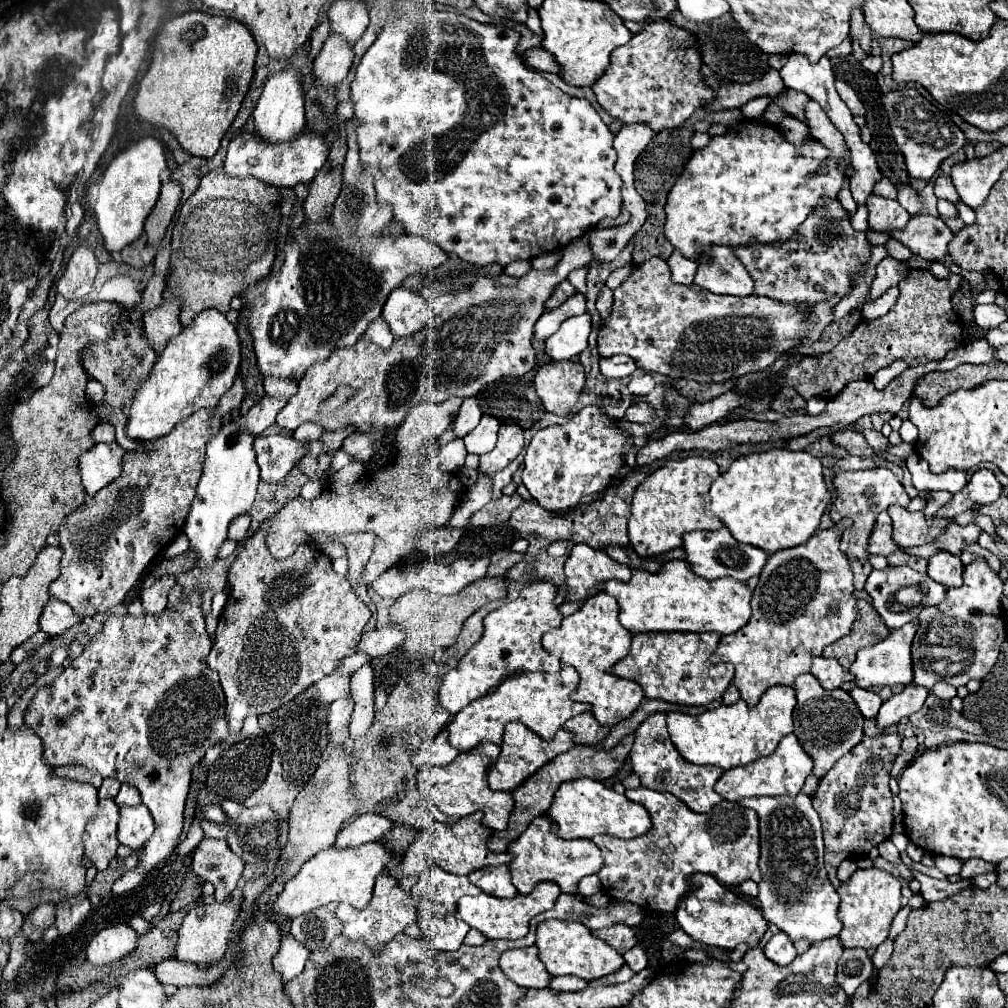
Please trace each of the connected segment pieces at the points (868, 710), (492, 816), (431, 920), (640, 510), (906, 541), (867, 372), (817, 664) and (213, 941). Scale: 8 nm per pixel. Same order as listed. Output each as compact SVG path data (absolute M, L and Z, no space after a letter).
M854 687L850 691L850 695L856 701L856 705L858 705L858 709L860 709L860 713L864 717L870 717L870 719L876 717L876 713L878 713L878 709L882 705L882 699L876 693L866 691L866 689L860 689L860 687Z
M480 743L476 749L468 753L460 753L452 763L444 767L424 765L418 769L418 789L424 799L432 801L442 813L466 817L476 811L484 813L484 825L492 831L502 831L508 825L510 811L514 809L514 799L510 793L500 793L488 789L488 769L496 763L500 747L494 743Z
M432 867L430 871L422 873L418 883L410 890L412 897L420 897L420 905L418 905L418 919L416 923L408 925L402 933L412 937L412 939L420 939L428 949L439 952L452 952L456 951L466 933L470 931L470 925L464 923L462 919L456 917L456 905L458 905L458 899L462 895L478 895L480 889L476 885L472 885L468 881L468 877L460 877L460 875L452 875L452 873L446 873L442 871L440 867Z
M686 457L678 461L666 461L660 469L644 479L636 487L632 499L632 515L628 519L628 537L632 549L640 557L652 557L666 553L682 545L682 535L688 531L704 529L716 531L722 527L712 515L704 511L704 493L708 493L710 483L720 475L718 465L712 459L704 457Z
M890 505L888 515L892 519L892 537L900 547L914 547L934 541L944 529L926 525L922 511L910 513L900 505Z
M928 269L908 271L906 279L898 283L900 295L896 305L884 317L874 321L862 319L854 333L842 339L830 353L806 357L804 361L784 369L784 385L796 389L804 399L822 397L824 401L830 401L830 397L836 397L846 383L870 379L878 369L896 359L904 359L910 367L942 359L950 349L962 345L962 325L950 303L960 281L960 275L936 279Z
M814 657L812 675L824 689L838 689L844 681L852 681L852 675L844 671L836 659L824 659L824 657Z
M226 899L222 903L214 901L208 905L196 905L188 911L188 915L182 921L182 927L178 931L178 945L176 945L176 959L190 961L190 963L202 963L202 965L216 965L228 947L232 925L240 913L240 901Z

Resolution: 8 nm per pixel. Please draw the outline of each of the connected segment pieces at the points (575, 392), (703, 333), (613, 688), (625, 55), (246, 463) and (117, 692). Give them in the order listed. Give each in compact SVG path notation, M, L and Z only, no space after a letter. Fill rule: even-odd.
M550 361L536 371L534 387L544 409L564 417L584 389L584 369L576 361Z
M652 257L648 259L646 263L638 265L632 275L618 287L614 289L614 303L612 303L612 313L610 317L600 325L600 333L598 333L598 353L600 357L612 357L612 355L628 355L636 361L636 367L642 369L642 371L648 371L648 373L660 373L660 375L666 375L666 377L672 377L672 379L692 379L692 381L698 381L698 383L724 383L732 377L740 377L740 375L748 375L748 373L756 373L756 371L762 371L766 367L770 367L780 355L792 351L800 339L808 337L808 325L810 325L810 309L804 309L804 305L788 305L788 303L780 303L780 301L774 301L774 299L768 299L768 297L760 297L760 295L748 295L748 297L732 297L732 295L716 295L716 293L710 293L698 285L676 285L672 279L670 279L670 269L668 269L668 263L660 257Z
M604 591L590 597L574 615L564 617L558 629L552 629L542 637L542 645L548 653L560 657L562 665L572 665L578 671L580 683L578 689L572 693L572 699L588 701L592 705L592 715L602 725L610 725L610 727L618 725L622 719L630 717L638 709L644 697L636 681L620 679L608 673L608 669L628 653L630 639L632 633L624 629L618 621L616 599Z
M660 19L644 23L640 33L612 53L610 67L592 85L592 91L602 109L614 119L620 119L624 125L646 123L654 133L660 133L664 129L682 127L698 107L716 99L716 91L706 85L700 67L698 37L676 27L670 19Z
M234 423L224 425L220 433L208 441L204 473L192 501L188 521L184 525L190 549L196 553L198 567L212 567L218 561L218 549L228 537L230 521L238 515L248 513L254 503L260 475L252 443L254 437L248 431L238 431Z
M192 593L182 609L166 609L158 617L112 615L106 619L104 629L84 647L80 657L76 657L52 685L42 687L34 695L24 713L26 727L42 739L42 761L46 765L92 767L102 777L114 777L140 791L142 803L152 811L156 821L154 835L140 849L140 865L146 873L176 849L192 771L204 759L204 753L230 733L226 697L218 673L210 671L206 665L210 647L212 641L204 627L198 593Z

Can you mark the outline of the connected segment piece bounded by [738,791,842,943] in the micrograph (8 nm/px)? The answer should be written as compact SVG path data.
M800 791L798 797L750 797L738 803L754 809L760 819L760 869L764 881L758 885L758 901L766 921L784 931L792 941L808 939L814 943L836 937L842 929L838 919L840 897L824 869L822 825L810 797Z

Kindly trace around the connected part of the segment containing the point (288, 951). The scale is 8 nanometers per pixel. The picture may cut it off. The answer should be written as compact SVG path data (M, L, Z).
M282 935L282 945L280 945L280 951L276 953L272 965L274 965L274 971L282 975L282 981L288 983L292 981L296 975L300 975L300 971L304 969L304 963L308 959L310 951L298 943L292 935Z

